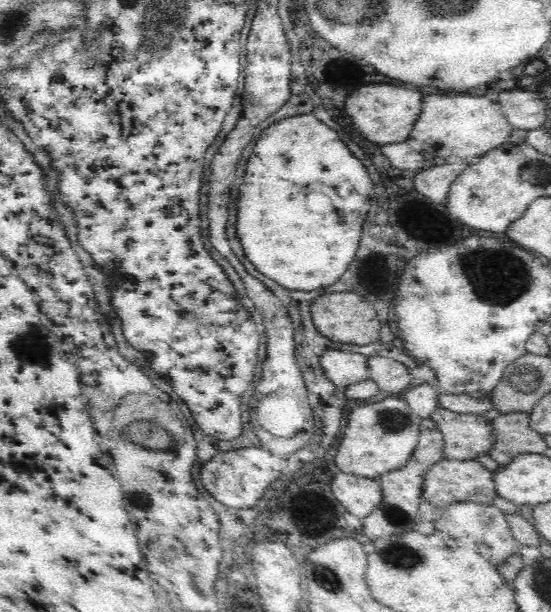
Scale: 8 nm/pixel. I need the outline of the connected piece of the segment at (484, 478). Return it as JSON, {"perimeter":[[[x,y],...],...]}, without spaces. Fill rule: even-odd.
{"perimeter":[[[441,459],[432,464],[423,476],[423,490],[414,529],[423,534],[435,532],[435,522],[447,510],[450,504],[471,501],[493,505],[498,496],[494,481],[494,472],[481,465],[476,459],[455,460]]]}

